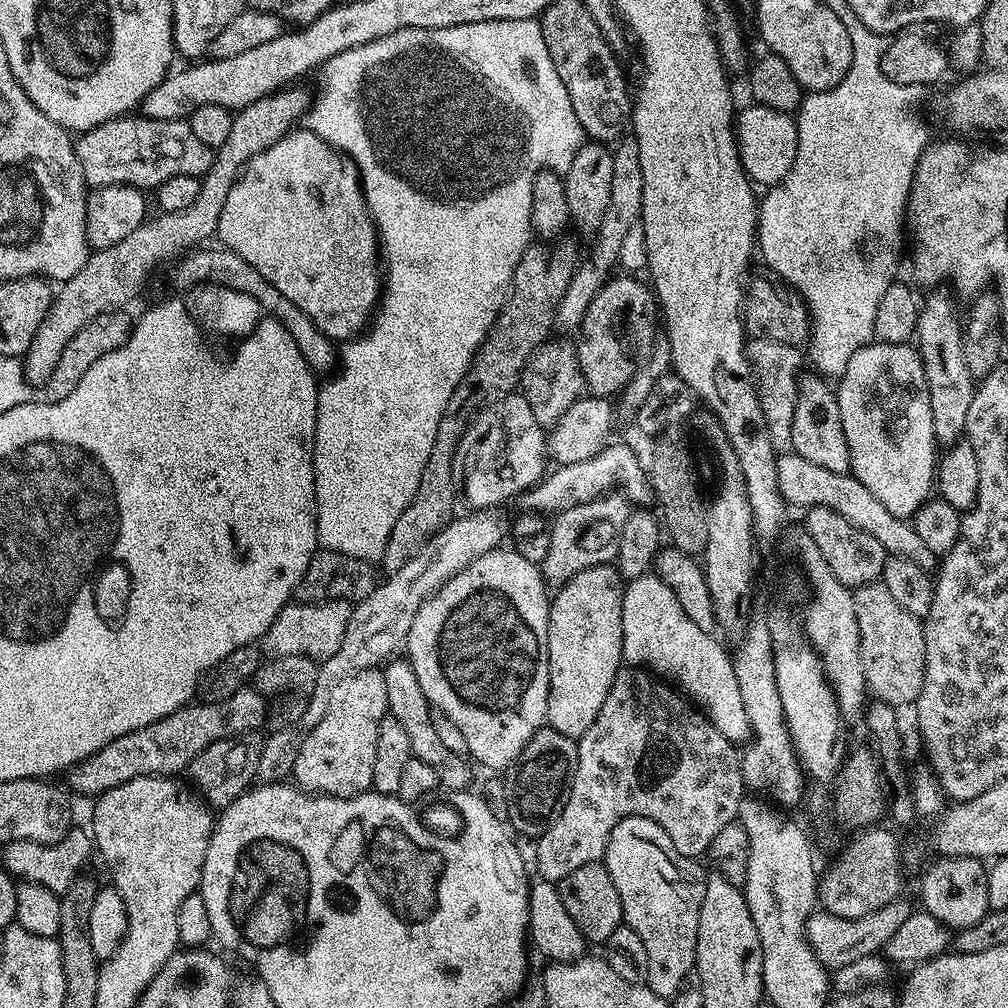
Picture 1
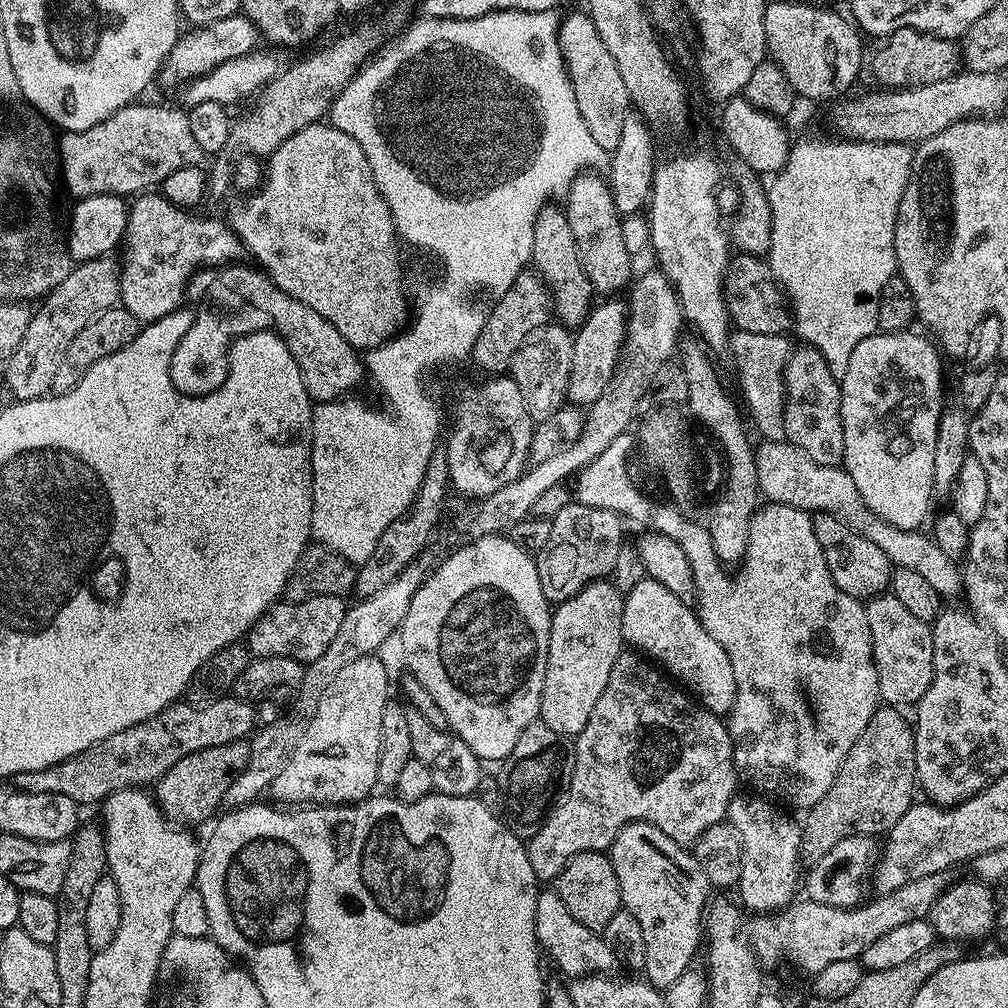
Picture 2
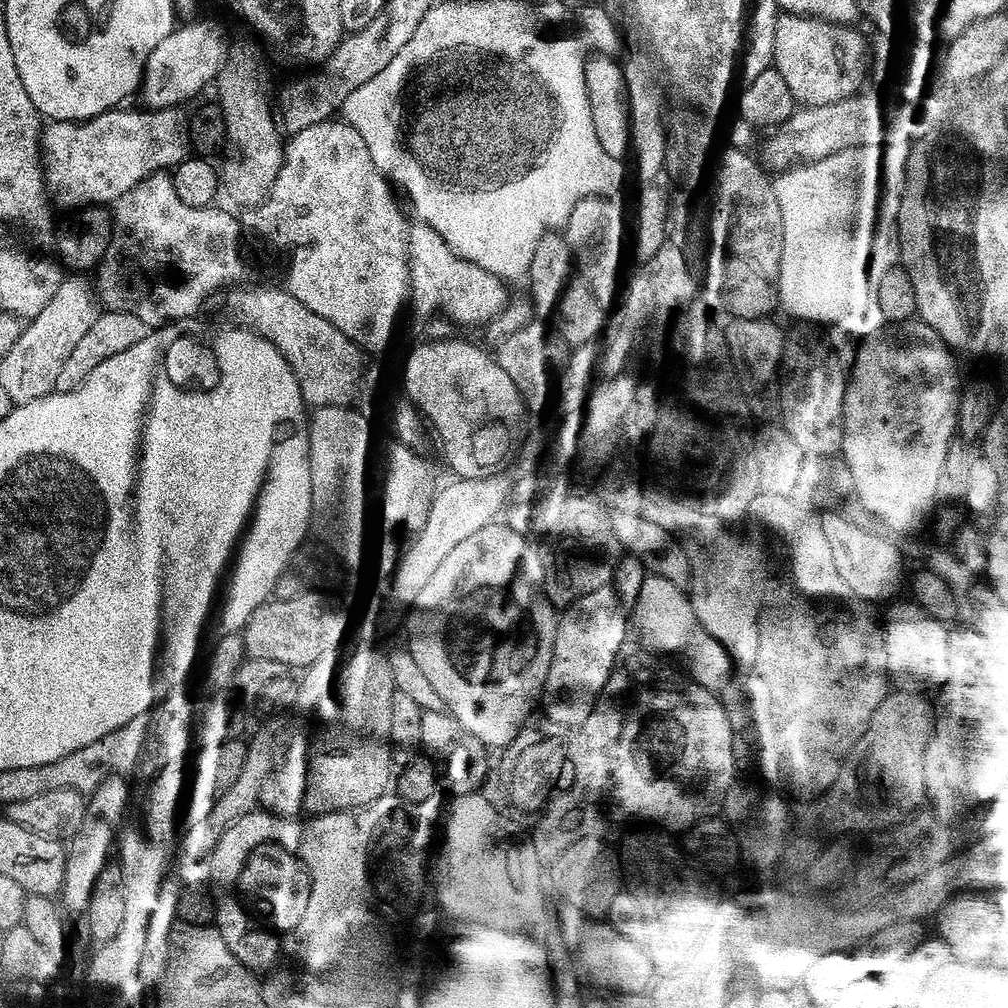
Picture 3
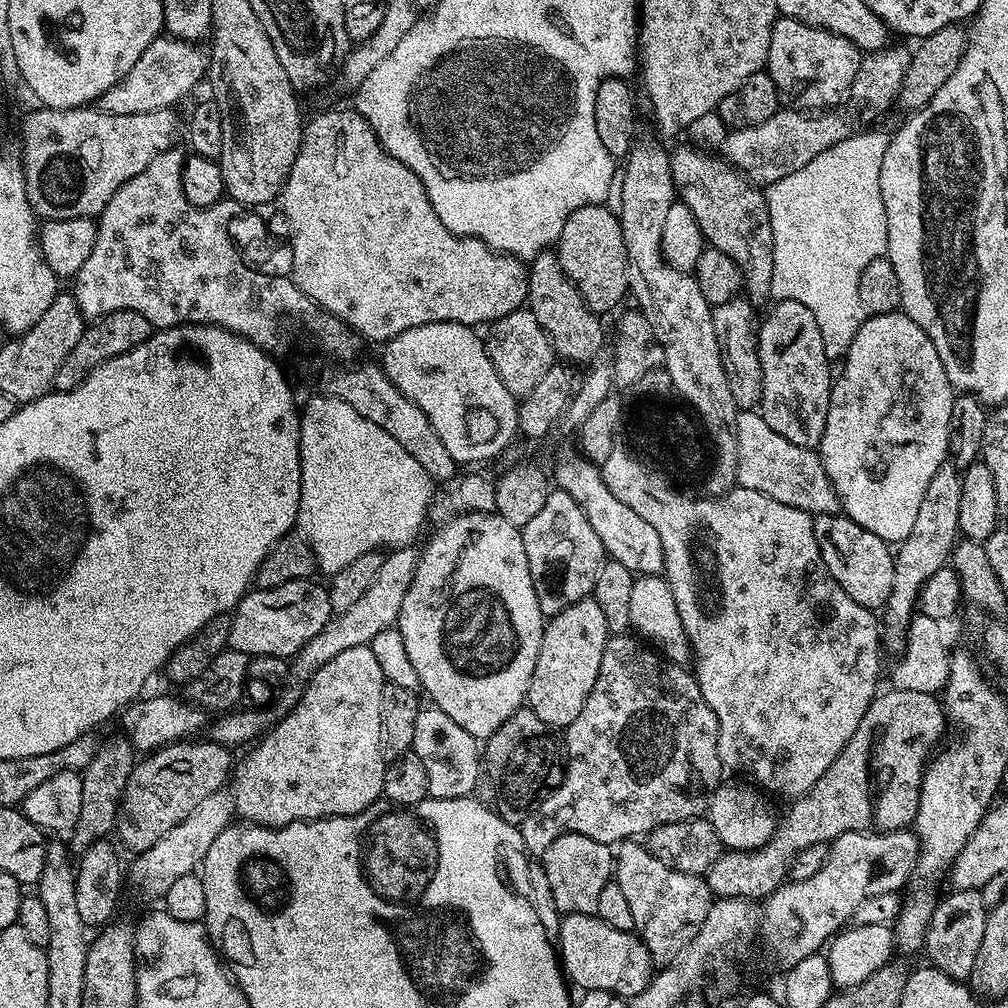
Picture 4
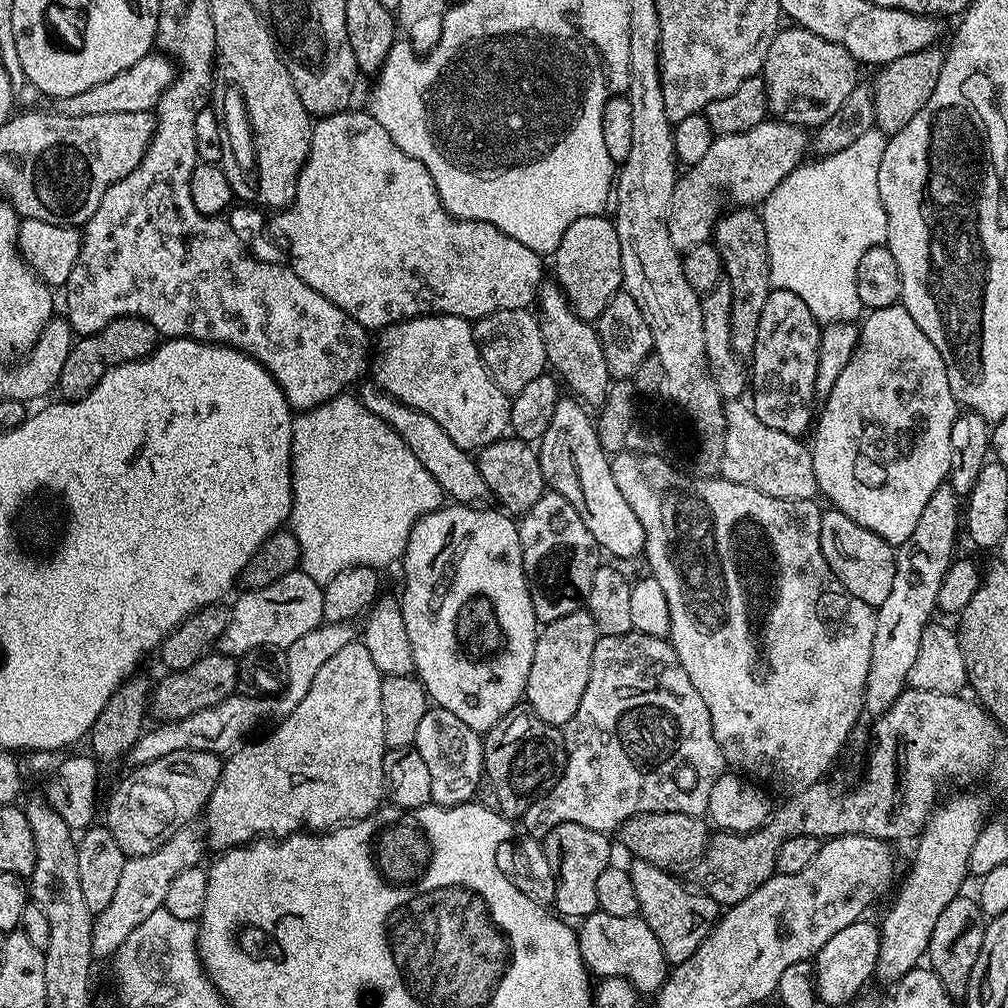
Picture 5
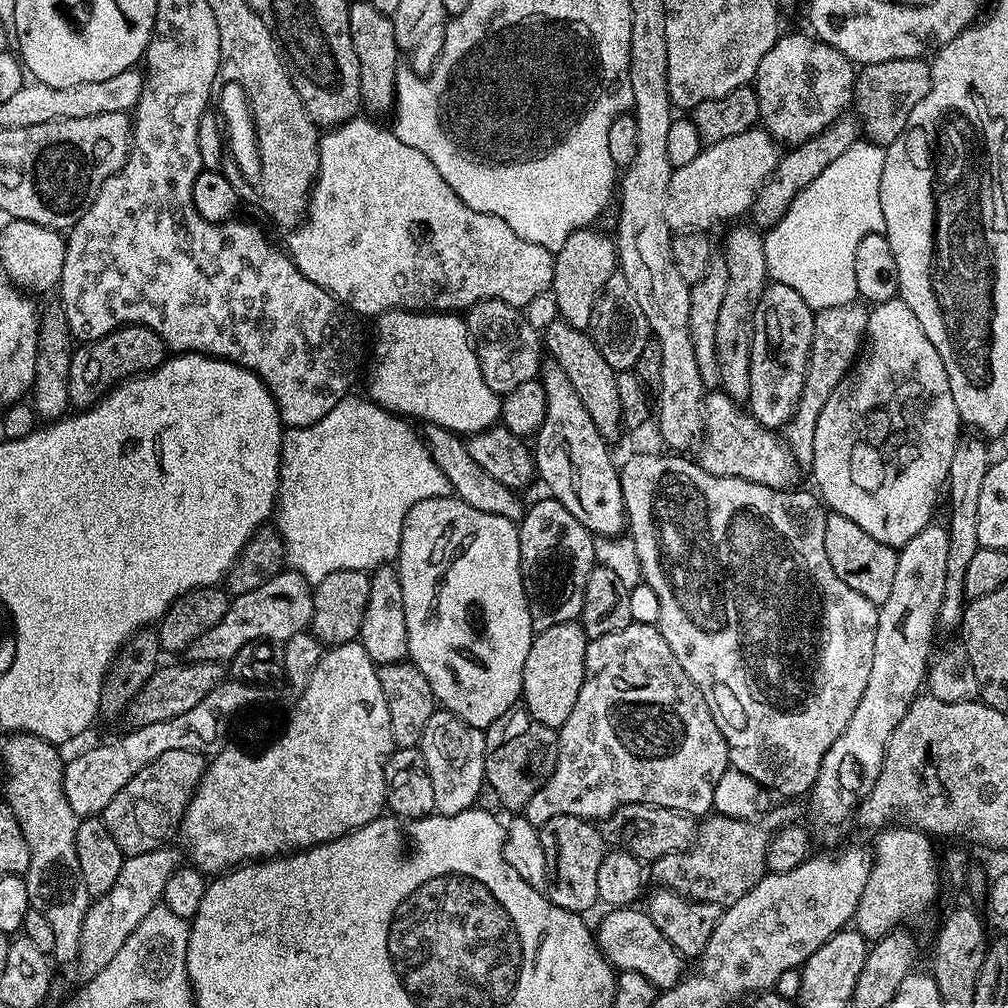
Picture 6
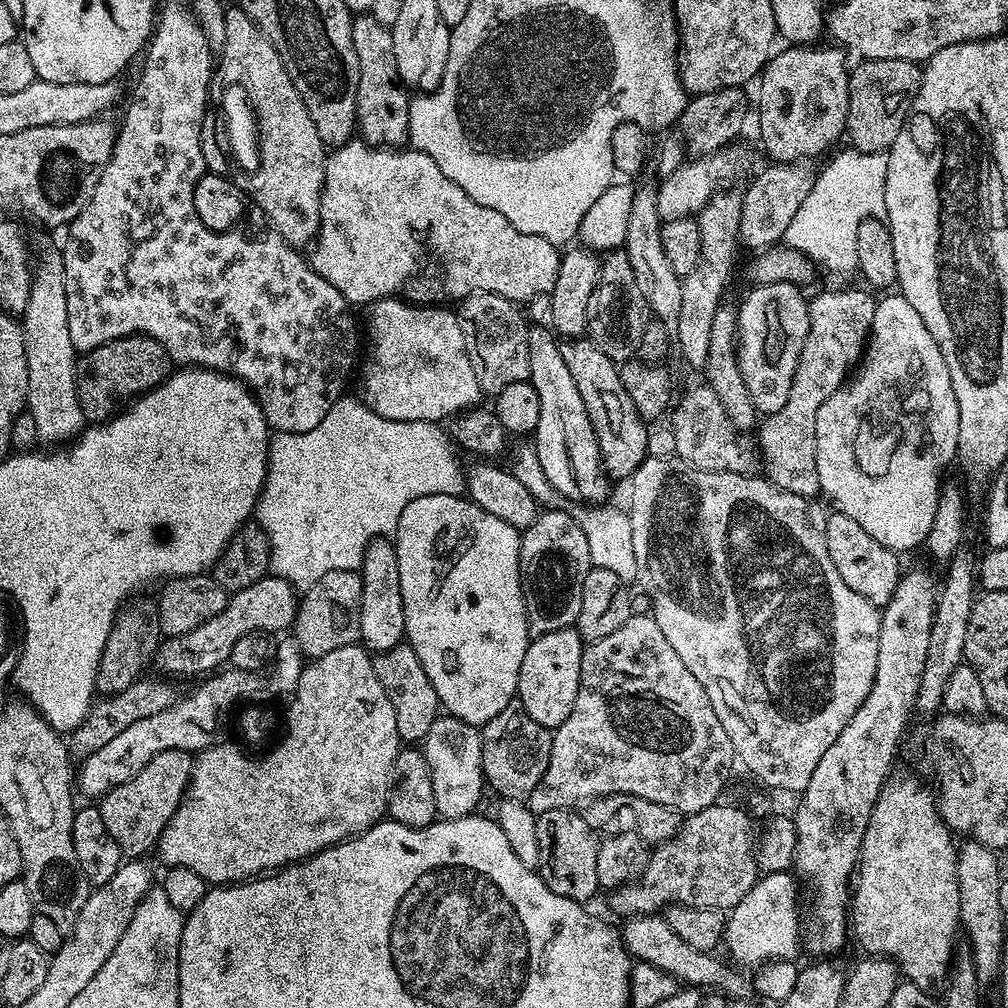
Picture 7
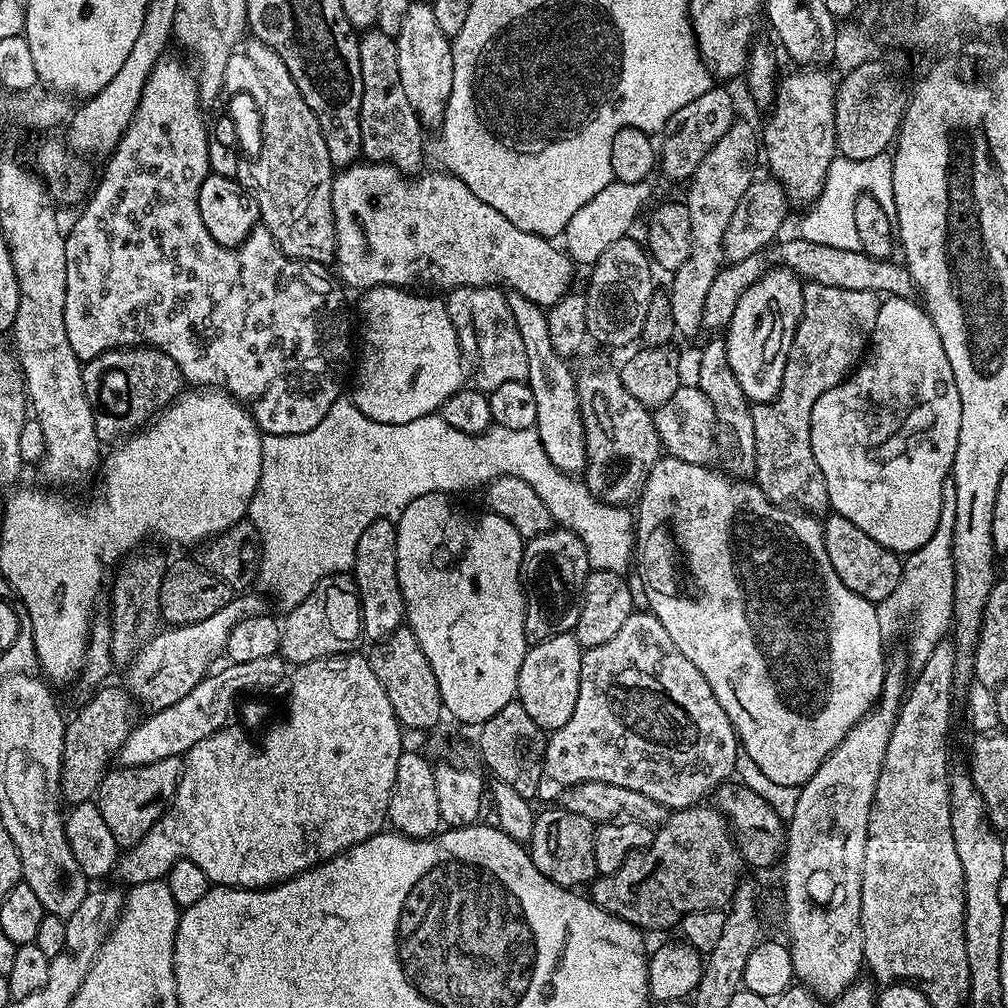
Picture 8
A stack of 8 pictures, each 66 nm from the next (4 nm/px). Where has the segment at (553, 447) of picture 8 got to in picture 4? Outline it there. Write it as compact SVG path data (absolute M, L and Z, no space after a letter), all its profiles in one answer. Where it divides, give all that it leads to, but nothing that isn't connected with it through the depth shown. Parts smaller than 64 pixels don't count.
M575 447L566 449L557 458L556 482L554 478L554 484L557 489L570 494L570 497L574 498L574 501L582 508L583 514L589 520L590 526L594 528L594 533L598 534L602 546L611 559L622 562L622 566L626 566L633 574L659 576L663 573L664 555L662 554L662 538L658 538L658 530L654 526L650 526L650 522L646 522L646 518L641 518L639 514L634 514L634 510L630 510L630 506L626 506L626 502L618 502L618 498L614 498L614 494L606 486L599 467L577 451Z

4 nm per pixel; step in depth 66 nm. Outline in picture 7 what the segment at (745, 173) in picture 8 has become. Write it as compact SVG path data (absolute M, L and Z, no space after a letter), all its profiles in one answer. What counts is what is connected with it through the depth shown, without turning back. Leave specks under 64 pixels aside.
M724 190L713 196L698 213L698 230L702 234L700 261L695 272L683 277L682 306L674 325L674 340L680 344L680 352L696 367L703 369L706 362L706 346L710 346L710 326L714 322L714 310L725 297L724 287L728 284L728 263L736 256L740 231L740 196L732 190Z

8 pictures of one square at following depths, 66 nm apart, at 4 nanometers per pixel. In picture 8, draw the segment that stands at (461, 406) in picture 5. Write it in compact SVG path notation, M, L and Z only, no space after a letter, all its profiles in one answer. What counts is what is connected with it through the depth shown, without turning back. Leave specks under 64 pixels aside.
M394 286L365 288L361 296L364 296L360 300L364 345L358 348L358 359L354 364L356 385L352 391L350 388L354 406L366 414L366 418L382 423L414 422L414 418L439 413L442 402L466 384L466 365L460 356L458 334L454 330L454 322L450 322L447 303L432 294Z

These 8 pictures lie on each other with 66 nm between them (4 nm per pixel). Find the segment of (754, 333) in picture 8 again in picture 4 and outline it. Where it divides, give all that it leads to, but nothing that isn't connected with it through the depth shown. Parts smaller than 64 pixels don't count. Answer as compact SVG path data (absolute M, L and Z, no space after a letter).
M781 300L768 310L768 317L759 321L756 340L760 355L758 411L774 434L782 434L782 438L803 448L815 449L824 433L834 383L834 368L832 372L822 332L814 314L801 302Z

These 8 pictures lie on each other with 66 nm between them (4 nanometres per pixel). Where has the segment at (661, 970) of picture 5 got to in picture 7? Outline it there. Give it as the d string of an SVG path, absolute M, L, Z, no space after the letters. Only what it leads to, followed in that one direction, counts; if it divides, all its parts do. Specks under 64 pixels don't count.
M661 915L654 916L633 916L629 917L621 927L621 940L631 957L641 963L648 963L658 966L659 969L666 970L667 973L675 977L681 983L694 988L702 986L716 986L721 995L729 1000L749 1000L755 997L755 990L751 981L742 976L737 969L732 970L724 963L720 962L717 955L713 953L700 952L687 945L678 934L669 926L669 922Z

